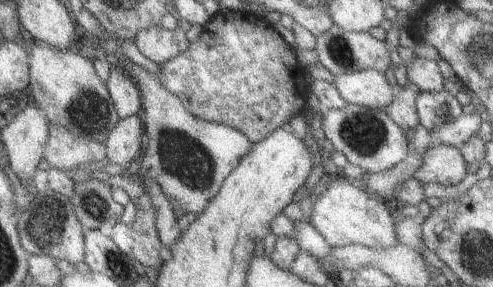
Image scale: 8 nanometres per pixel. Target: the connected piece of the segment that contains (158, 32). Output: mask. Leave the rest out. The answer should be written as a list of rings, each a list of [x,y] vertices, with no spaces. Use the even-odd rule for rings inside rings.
[[[163,25],[139,32],[135,42],[144,56],[160,65],[182,55],[193,43],[188,40],[184,28],[176,27],[169,30]]]

